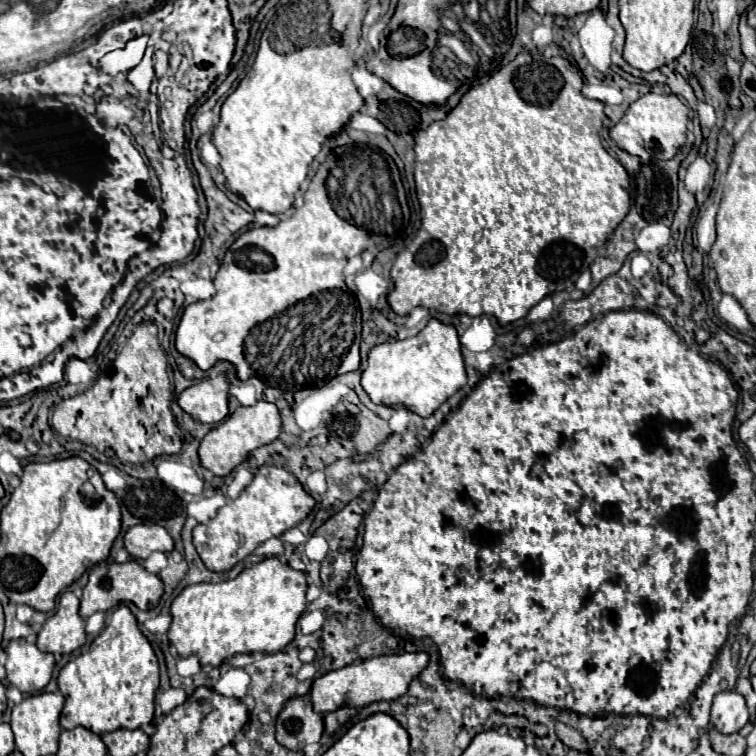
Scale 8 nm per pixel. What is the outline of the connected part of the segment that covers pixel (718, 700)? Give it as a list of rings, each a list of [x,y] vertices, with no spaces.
[[[722,691],[714,697],[710,721],[720,733],[738,733],[748,723],[746,701],[736,691]]]

